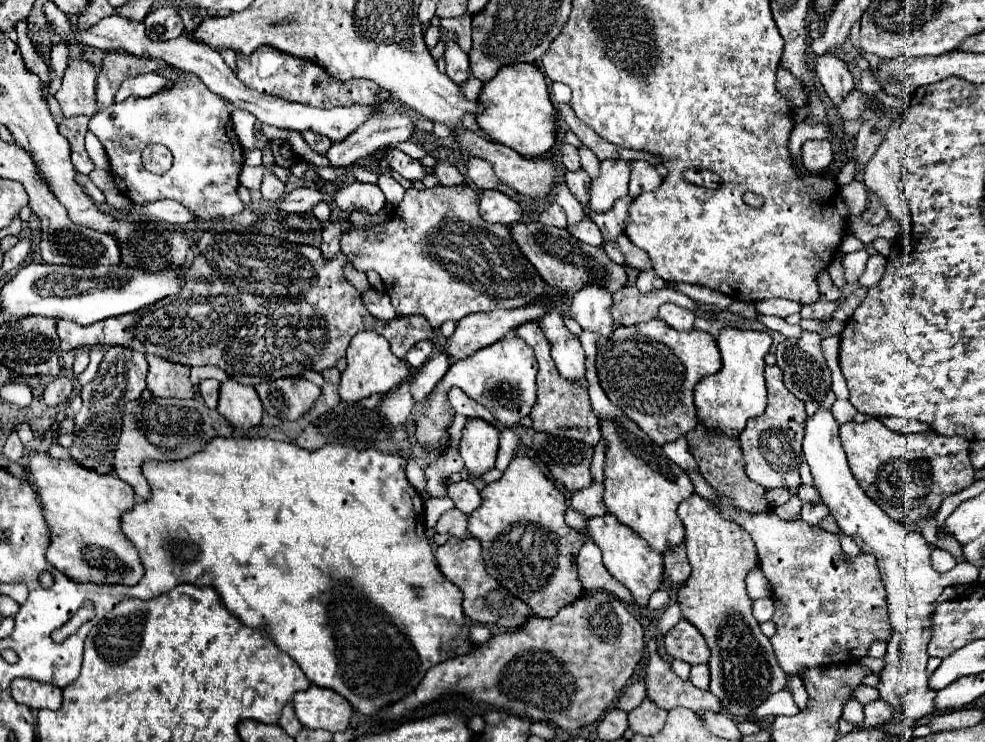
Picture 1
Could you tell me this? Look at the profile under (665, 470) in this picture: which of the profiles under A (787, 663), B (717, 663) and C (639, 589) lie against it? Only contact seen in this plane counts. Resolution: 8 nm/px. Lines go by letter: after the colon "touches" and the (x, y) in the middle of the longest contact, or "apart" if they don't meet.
A: touches (690, 480)
B: touches (680, 517)
C: touches (635, 532)

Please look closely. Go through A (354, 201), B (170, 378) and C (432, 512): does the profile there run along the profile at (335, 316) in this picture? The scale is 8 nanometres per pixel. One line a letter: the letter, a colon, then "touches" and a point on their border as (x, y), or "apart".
A: apart
B: touches (168, 359)
C: apart

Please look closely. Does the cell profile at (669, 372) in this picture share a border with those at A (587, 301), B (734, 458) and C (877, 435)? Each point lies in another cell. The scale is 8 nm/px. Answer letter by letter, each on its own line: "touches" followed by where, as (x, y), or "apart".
A: touches (608, 335)
B: touches (691, 430)
C: apart

